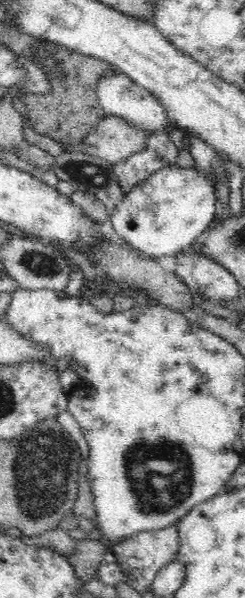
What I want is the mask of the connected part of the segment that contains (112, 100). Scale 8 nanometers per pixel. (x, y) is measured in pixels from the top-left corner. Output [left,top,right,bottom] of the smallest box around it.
[98,70,168,133]

